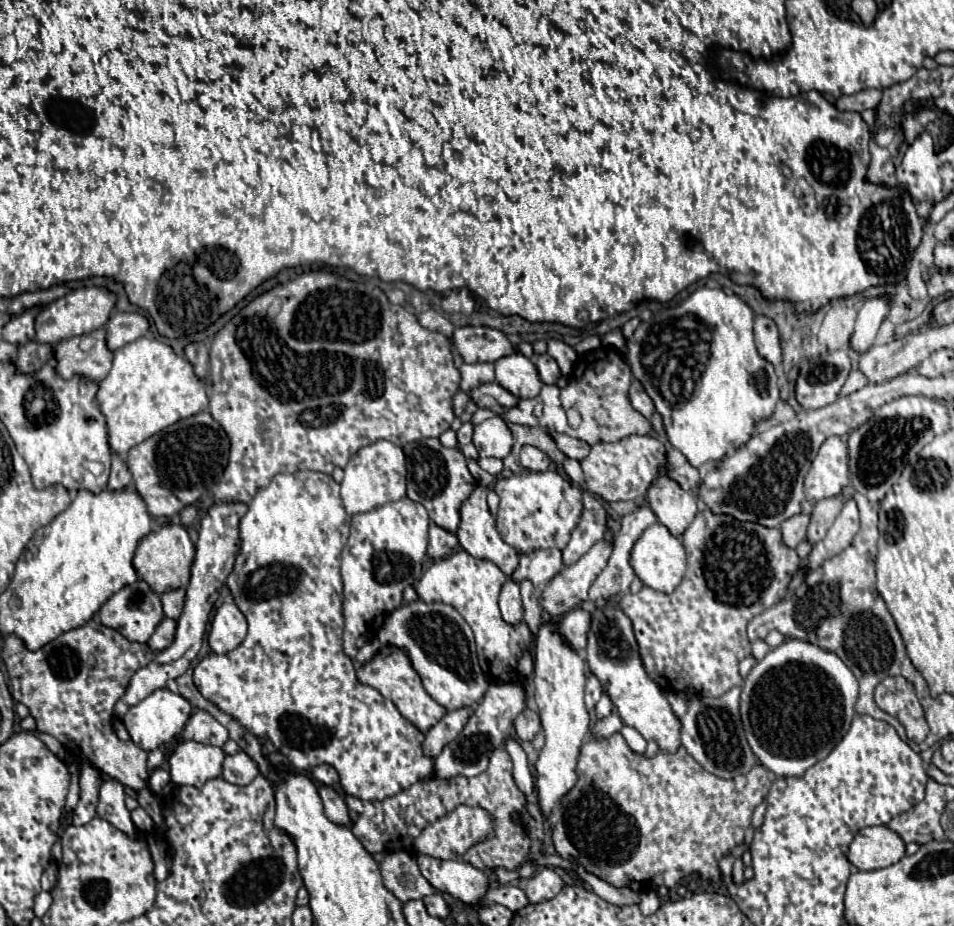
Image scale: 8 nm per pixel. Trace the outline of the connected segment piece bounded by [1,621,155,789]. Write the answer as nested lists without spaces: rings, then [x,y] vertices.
[[[89,621],[35,653],[27,651],[17,637],[7,637],[1,657],[11,679],[11,695],[29,707],[31,717],[37,721],[37,731],[53,735],[69,753],[131,789],[147,785],[147,751],[135,743],[121,741],[111,723],[113,707],[123,697],[133,673],[155,657],[143,643],[127,641],[115,629]]]

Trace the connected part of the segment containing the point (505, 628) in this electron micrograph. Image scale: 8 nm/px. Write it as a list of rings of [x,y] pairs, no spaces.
[[[464,550],[445,557],[439,565],[437,561],[423,573],[421,581],[417,583],[417,593],[421,601],[443,601],[447,605],[455,605],[459,613],[463,613],[465,621],[471,625],[475,633],[479,663],[483,669],[497,669],[497,681],[511,681],[513,669],[517,665],[519,655],[533,647],[533,637],[525,623],[513,627],[507,625],[499,611],[499,593],[505,585],[505,573],[487,559],[477,559]]]

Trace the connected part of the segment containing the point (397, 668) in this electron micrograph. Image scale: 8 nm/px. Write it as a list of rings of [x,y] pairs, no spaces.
[[[383,647],[371,661],[367,661],[365,665],[361,665],[359,671],[357,671],[357,679],[359,679],[363,685],[369,685],[369,687],[377,689],[383,697],[391,699],[391,701],[397,705],[397,709],[399,709],[409,721],[413,721],[415,727],[421,729],[421,731],[429,731],[429,729],[431,729],[435,723],[439,723],[439,721],[443,719],[443,715],[445,715],[445,707],[439,705],[439,703],[435,703],[435,701],[431,699],[431,695],[423,689],[421,679],[419,679],[419,675],[415,673],[415,669],[411,667],[409,657],[407,657],[403,651],[395,649],[395,647]]]

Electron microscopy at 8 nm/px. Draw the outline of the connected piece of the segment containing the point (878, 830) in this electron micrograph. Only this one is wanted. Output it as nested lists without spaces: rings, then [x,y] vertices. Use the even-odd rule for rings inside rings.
[[[885,825],[861,829],[847,849],[847,859],[859,871],[889,867],[905,857],[903,839]]]

